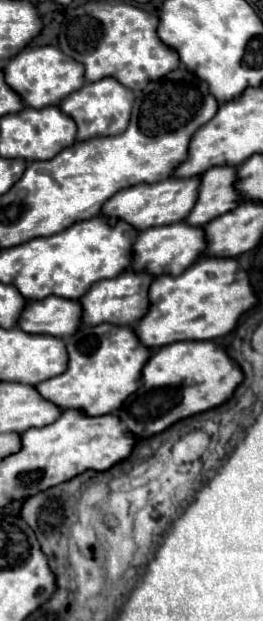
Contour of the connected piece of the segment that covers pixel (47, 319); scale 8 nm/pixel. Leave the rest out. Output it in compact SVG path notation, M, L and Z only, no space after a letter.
M41 299L29 301L19 315L17 325L31 335L53 335L67 337L79 329L81 305L71 299Z

